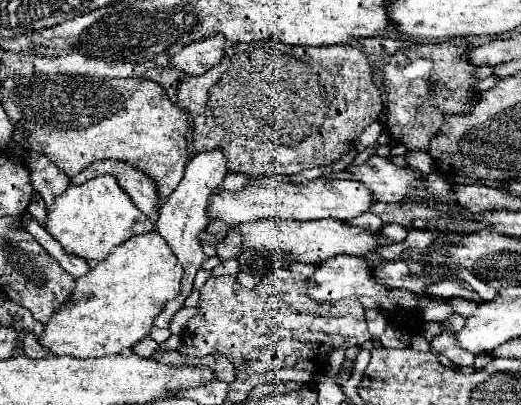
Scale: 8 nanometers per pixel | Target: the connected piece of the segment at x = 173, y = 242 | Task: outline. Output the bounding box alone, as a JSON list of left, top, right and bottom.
[154,150,229,328]

